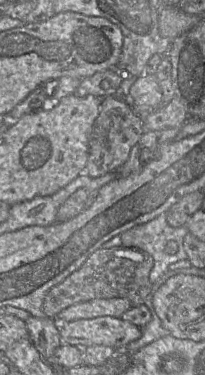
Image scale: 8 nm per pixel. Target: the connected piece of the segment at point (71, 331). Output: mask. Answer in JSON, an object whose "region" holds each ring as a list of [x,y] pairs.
{"region":[[[113,316],[74,321],[60,321],[57,318],[54,320],[60,333],[61,344],[82,349],[95,345],[120,349],[142,335],[140,327]]]}

